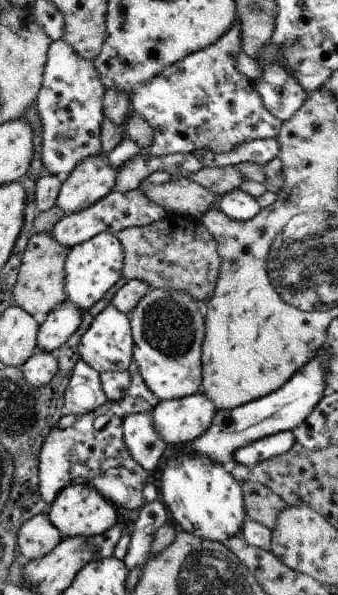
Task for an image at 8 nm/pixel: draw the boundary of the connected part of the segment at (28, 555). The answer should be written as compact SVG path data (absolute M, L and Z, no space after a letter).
M46 513L32 517L17 536L19 555L26 561L40 560L62 542L61 532Z

